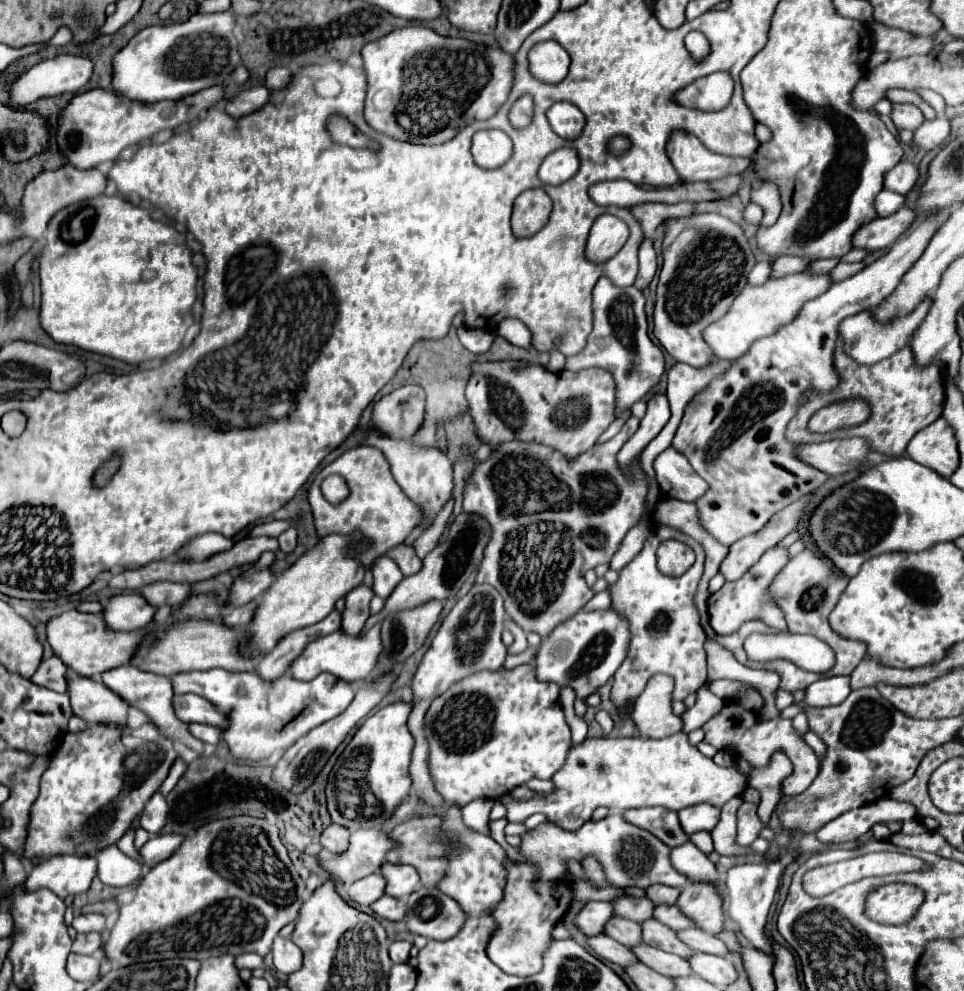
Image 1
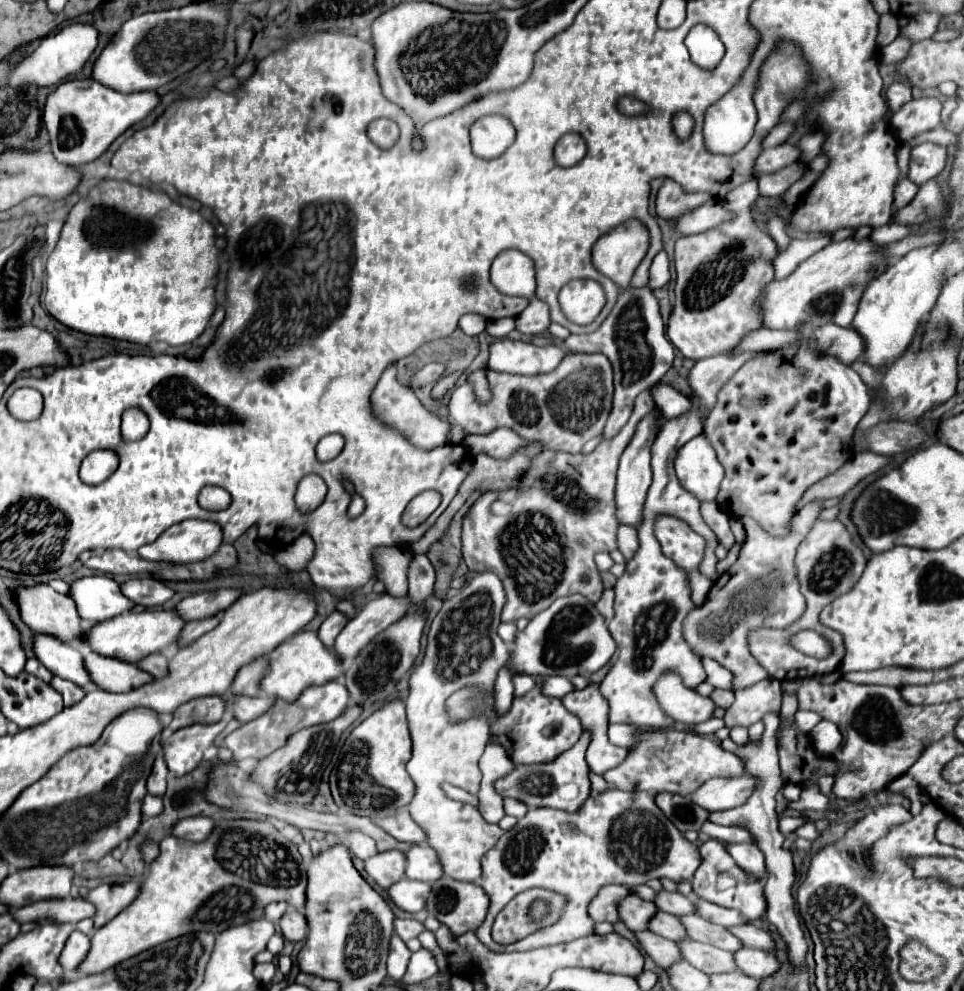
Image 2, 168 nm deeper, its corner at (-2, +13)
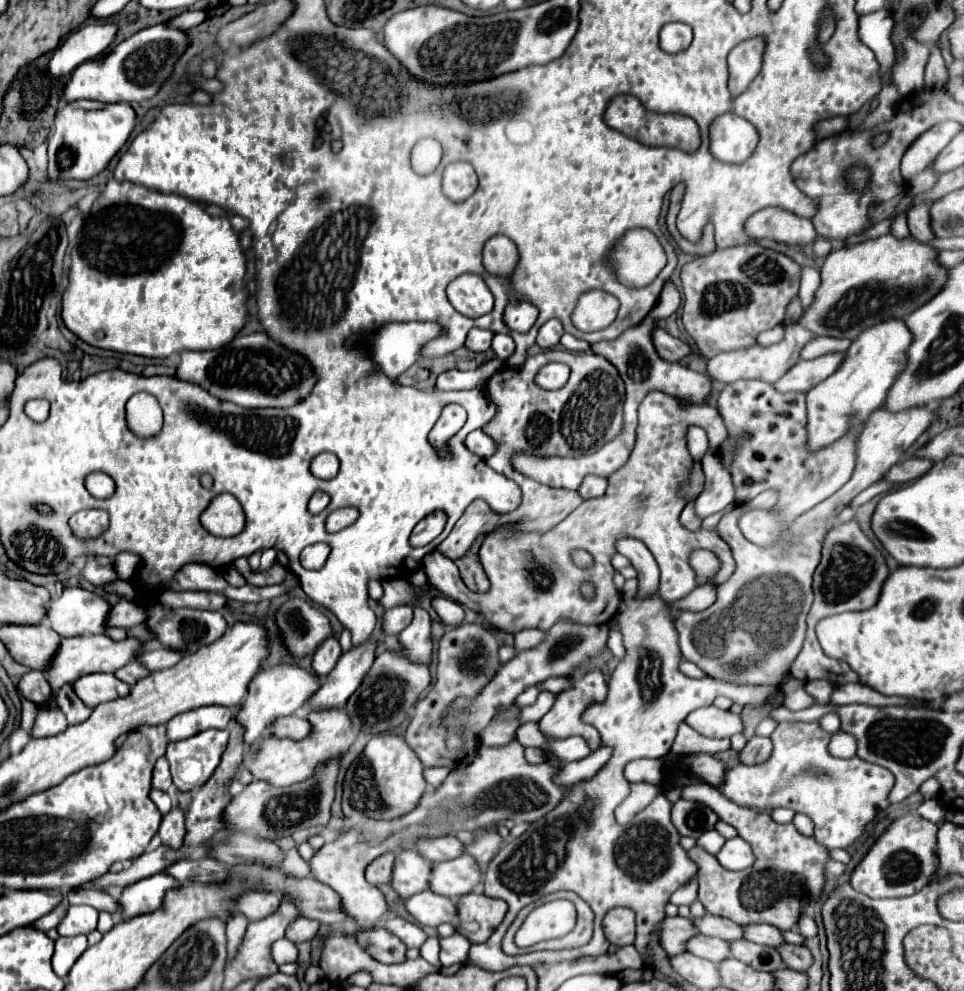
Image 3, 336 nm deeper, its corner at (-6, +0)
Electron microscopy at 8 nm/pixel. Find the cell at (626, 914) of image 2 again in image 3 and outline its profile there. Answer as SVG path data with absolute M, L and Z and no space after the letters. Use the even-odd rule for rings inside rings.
M666 917L662 921L660 929L660 941L662 947L668 951L668 955L680 955L686 953L686 943L696 935L696 927L690 919L684 917Z

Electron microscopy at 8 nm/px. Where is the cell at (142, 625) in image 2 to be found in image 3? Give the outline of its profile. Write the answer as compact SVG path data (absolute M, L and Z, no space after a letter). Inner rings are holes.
M82 635L82 637L68 637L68 639L62 639L54 659L50 661L50 667L44 671L48 683L50 683L50 689L52 689L52 695L50 699L44 703L44 707L50 707L50 709L58 709L58 703L56 703L56 693L60 691L62 685L66 683L74 683L76 679L80 679L82 675L90 675L90 673L114 673L116 669L124 667L126 663L134 661L134 657L140 653L142 645L138 639L124 639L124 641L112 641L110 637L106 635Z

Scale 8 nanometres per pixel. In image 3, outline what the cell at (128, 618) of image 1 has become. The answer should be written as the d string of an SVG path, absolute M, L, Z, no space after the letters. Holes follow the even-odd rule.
M64 587L60 597L54 597L46 607L50 627L62 637L104 633L104 617L108 603L82 587Z

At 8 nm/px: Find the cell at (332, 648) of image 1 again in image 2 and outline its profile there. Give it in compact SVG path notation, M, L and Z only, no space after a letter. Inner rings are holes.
M310 630L294 634L292 638L282 642L278 648L274 648L274 652L270 652L268 658L270 658L270 670L262 678L260 688L270 698L280 696L284 700L294 700L304 688L312 684L338 680L344 674L344 662L338 658L338 654L334 654L334 650L328 650L322 644L322 640L318 638L318 632L310 632Z

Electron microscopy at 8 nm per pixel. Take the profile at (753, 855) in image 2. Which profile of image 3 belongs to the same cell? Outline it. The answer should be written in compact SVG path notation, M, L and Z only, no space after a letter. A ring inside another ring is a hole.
M742 837L728 839L724 843L724 847L718 851L716 859L726 869L746 869L746 867L750 867L754 863L752 849L750 849L750 845Z

